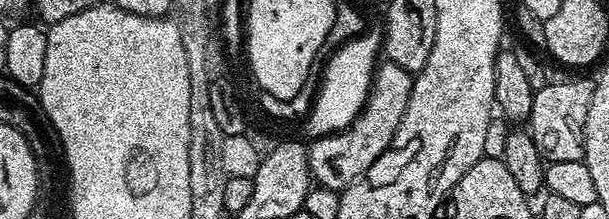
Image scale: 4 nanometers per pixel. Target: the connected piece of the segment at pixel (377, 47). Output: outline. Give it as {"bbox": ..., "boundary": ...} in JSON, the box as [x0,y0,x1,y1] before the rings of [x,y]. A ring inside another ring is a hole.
{"bbox":[305,30,381,139],"boundary":[[[370,30],[340,46],[327,61],[323,84],[319,87],[310,113],[305,118],[312,139],[322,138],[324,134],[336,134],[338,130],[345,129],[363,109],[363,104],[367,101],[367,92],[371,89],[371,75],[375,73],[377,59],[381,54],[380,31]]]}

